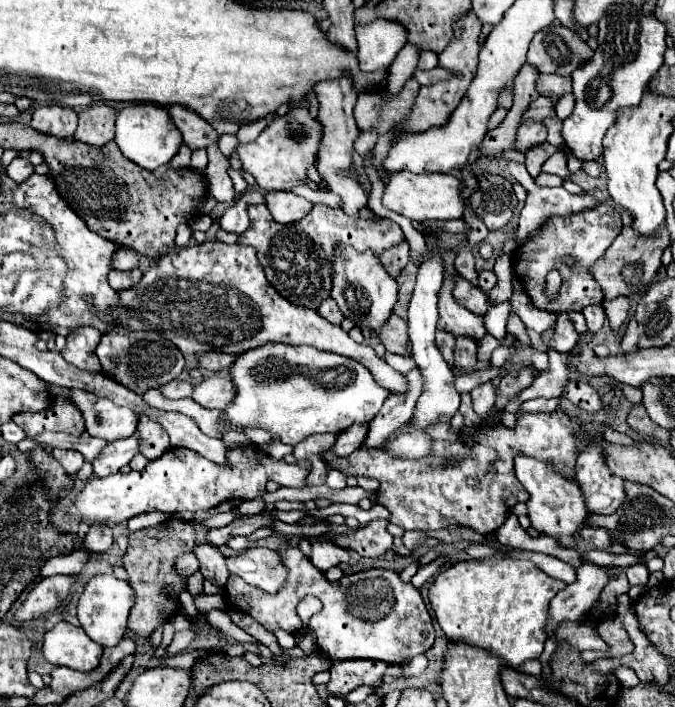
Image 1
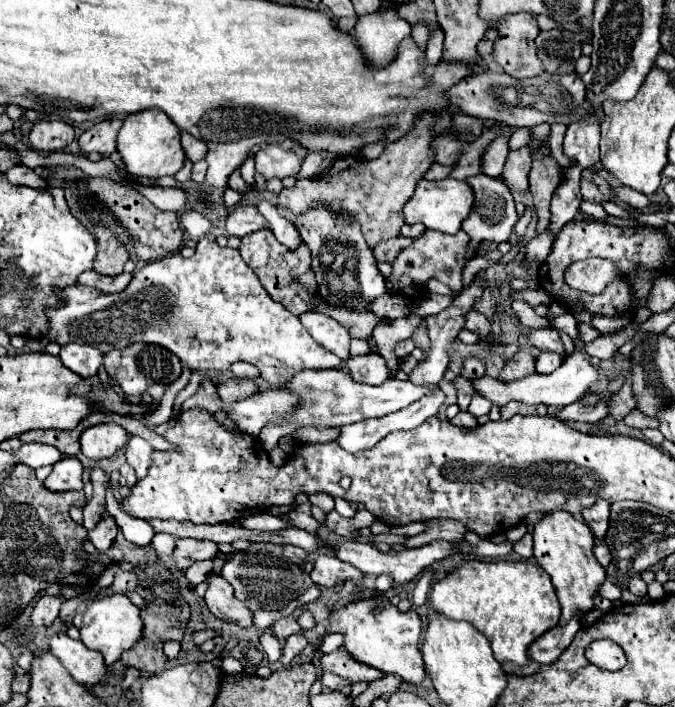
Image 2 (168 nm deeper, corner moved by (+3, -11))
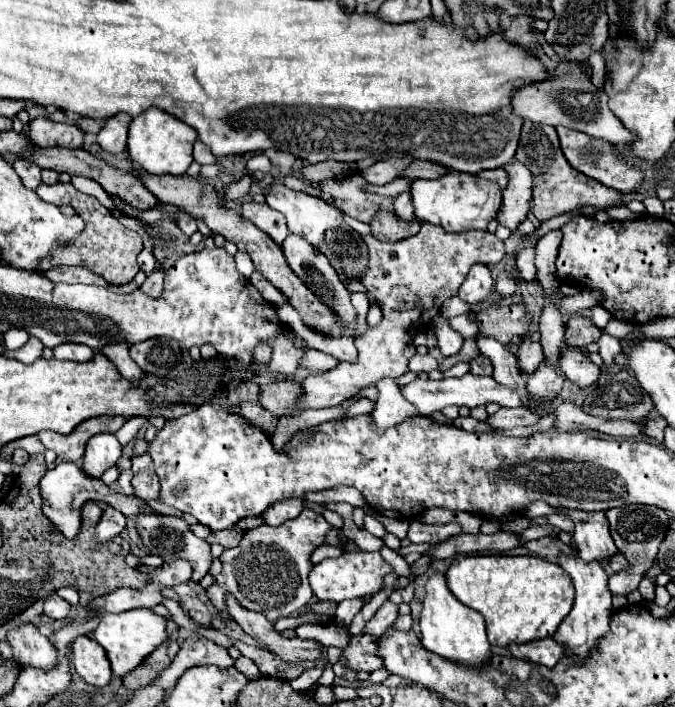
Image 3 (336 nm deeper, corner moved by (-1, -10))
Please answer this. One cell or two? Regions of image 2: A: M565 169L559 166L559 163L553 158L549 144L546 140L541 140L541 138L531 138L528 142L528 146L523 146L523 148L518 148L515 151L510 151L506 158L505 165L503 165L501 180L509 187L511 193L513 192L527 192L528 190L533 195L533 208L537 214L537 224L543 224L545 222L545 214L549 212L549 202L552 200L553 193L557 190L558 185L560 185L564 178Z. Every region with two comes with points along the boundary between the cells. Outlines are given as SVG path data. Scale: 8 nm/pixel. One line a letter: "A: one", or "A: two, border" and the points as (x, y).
A: two, border (527, 147), (531, 150), (531, 164), (527, 174), (529, 189)

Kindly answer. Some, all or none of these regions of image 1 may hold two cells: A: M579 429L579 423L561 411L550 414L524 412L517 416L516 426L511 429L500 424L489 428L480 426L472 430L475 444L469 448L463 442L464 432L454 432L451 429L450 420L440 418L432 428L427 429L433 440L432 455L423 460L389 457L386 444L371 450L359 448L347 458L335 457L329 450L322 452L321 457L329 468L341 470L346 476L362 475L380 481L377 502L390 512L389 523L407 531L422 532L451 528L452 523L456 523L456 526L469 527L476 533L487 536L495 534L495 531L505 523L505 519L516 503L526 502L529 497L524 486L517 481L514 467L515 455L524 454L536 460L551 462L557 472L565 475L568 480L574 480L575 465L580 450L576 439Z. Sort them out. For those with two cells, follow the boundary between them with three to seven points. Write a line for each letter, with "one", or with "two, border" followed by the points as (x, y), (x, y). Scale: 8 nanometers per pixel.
A: one

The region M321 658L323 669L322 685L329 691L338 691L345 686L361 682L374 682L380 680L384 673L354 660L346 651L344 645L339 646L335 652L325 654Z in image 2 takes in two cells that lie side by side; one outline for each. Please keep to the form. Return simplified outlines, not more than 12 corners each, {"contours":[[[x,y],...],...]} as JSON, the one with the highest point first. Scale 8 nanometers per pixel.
{"contours":[[[344,645],[321,658],[352,684],[380,680],[384,673],[354,660]],[[323,671],[322,685],[338,691],[352,683],[331,671]]]}

